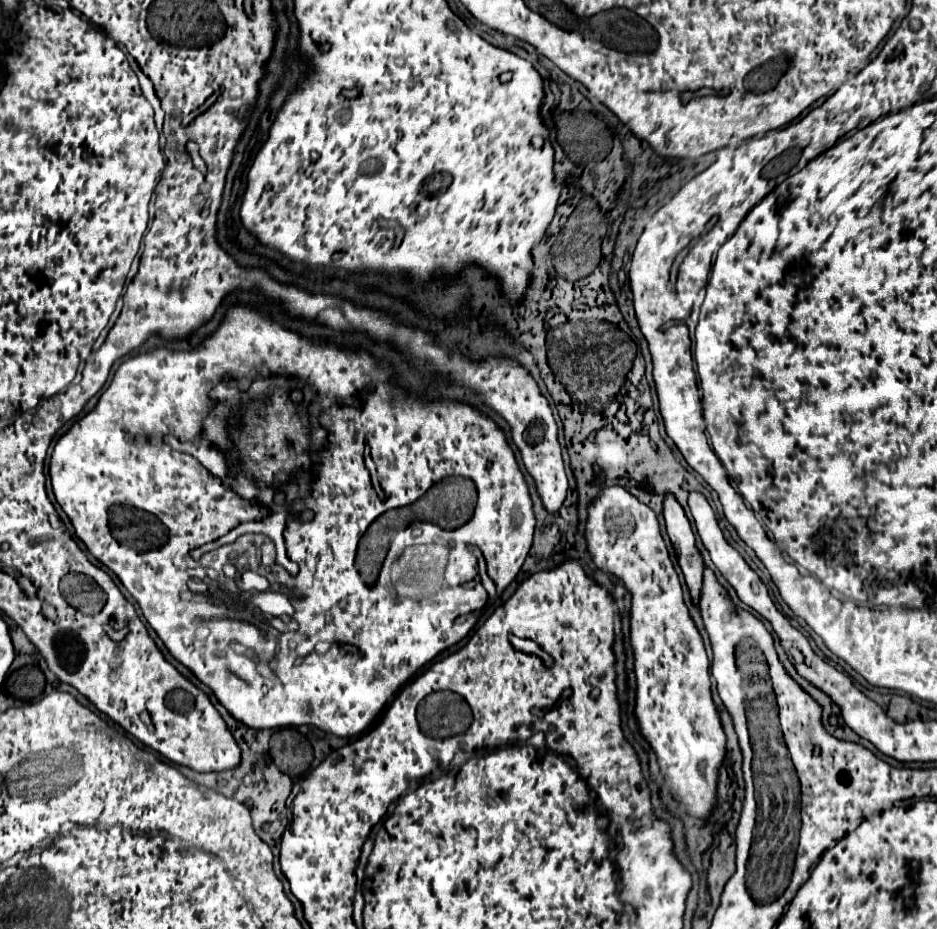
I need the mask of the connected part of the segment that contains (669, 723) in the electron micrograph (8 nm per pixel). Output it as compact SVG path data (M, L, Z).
M620 486L604 488L602 494L588 508L588 524L586 524L586 540L588 550L592 554L594 564L624 580L626 588L632 594L632 646L636 658L636 720L650 742L652 750L658 752L658 762L664 774L668 774L668 782L674 786L676 796L686 804L692 816L706 820L710 816L714 796L716 796L716 778L718 768L726 754L726 734L720 724L720 716L714 708L710 681L710 660L700 632L696 630L688 608L682 598L682 586L678 574L672 566L668 548L660 534L660 526L656 514L642 502L638 502L630 492Z

